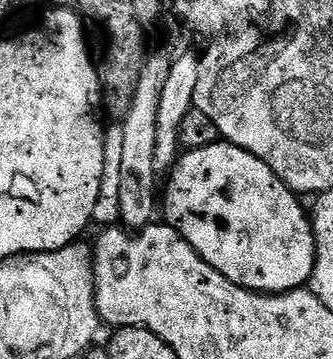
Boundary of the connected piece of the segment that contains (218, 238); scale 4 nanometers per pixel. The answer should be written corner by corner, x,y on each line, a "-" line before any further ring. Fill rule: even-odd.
221,142
219,144
211,144
210,146
202,146
202,150
194,150
193,152
185,151
177,159
176,165
172,168
168,177
170,177
168,180
168,189
165,192
163,189
162,192
163,219
171,228
178,230
178,234
182,234
182,238
186,238
186,242
190,242
192,249
211,268
218,270
218,274
222,274
240,288
265,294
295,292
296,289
305,287
311,281
314,262
316,261
316,239
312,233
312,221
309,213
306,211
306,208
304,212
303,206
300,205
301,197
283,184
278,178
278,174
274,174
274,170
270,170
270,166
266,166
266,162
262,162
257,156
250,154
246,150
242,150
238,146

